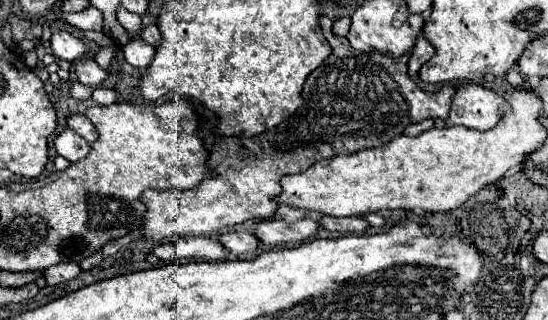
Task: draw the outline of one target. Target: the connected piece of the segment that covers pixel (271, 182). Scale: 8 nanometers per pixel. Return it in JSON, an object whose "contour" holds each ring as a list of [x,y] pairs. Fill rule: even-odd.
{"contour":[[[328,16],[320,18],[320,26],[328,42],[332,44],[332,54],[328,60],[322,62],[312,74],[308,74],[302,96],[304,106],[296,110],[294,116],[290,116],[280,126],[266,130],[256,136],[222,136],[222,134],[208,134],[208,150],[210,150],[210,166],[218,170],[218,176],[202,180],[198,186],[190,190],[150,190],[144,192],[142,202],[146,202],[146,220],[144,220],[144,236],[150,240],[164,240],[174,236],[192,236],[192,234],[218,234],[218,230],[226,226],[234,226],[246,220],[266,220],[272,218],[278,208],[278,194],[280,178],[284,174],[298,174],[310,168],[314,162],[320,162],[324,158],[332,158],[336,154],[352,154],[364,148],[378,148],[388,144],[392,138],[400,136],[408,124],[420,122],[424,118],[448,118],[450,100],[454,94],[454,88],[446,86],[438,92],[426,92],[418,88],[418,84],[406,74],[406,64],[410,58],[408,54],[402,54],[400,58],[388,58],[388,54],[360,54],[360,50],[352,50],[348,46],[348,38],[336,36],[332,32],[332,20]]]}

